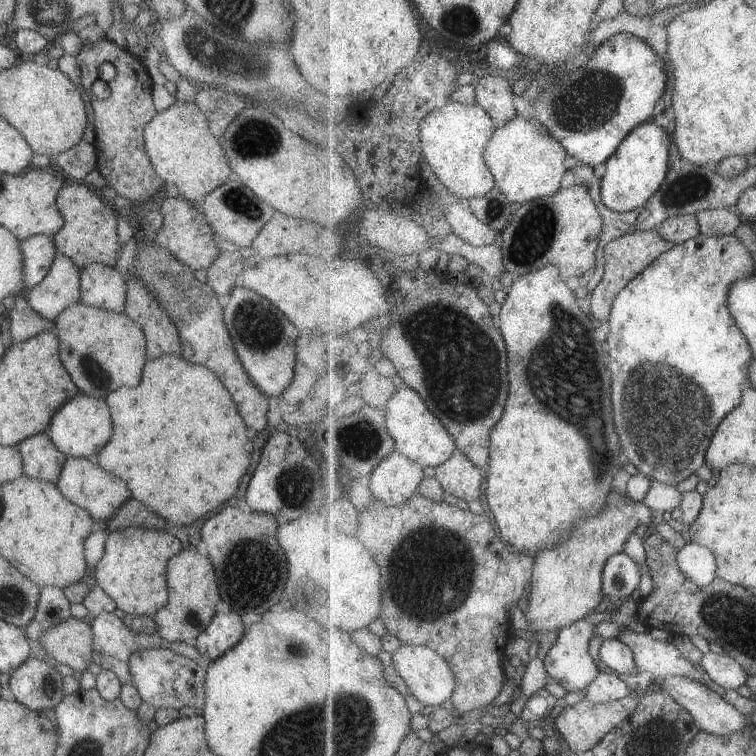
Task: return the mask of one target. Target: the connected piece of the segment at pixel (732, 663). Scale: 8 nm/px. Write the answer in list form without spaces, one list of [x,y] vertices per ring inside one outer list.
[[[711,651],[703,656],[701,663],[717,684],[729,690],[737,690],[739,686],[743,686],[750,675],[731,655]]]

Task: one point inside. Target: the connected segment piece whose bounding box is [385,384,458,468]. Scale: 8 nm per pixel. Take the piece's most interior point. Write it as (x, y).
(420, 435)

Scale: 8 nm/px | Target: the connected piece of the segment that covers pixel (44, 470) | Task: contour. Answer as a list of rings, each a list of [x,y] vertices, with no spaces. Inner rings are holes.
[[[43,433],[27,437],[17,446],[22,458],[22,474],[52,483],[59,480],[66,456],[61,454],[52,440]]]

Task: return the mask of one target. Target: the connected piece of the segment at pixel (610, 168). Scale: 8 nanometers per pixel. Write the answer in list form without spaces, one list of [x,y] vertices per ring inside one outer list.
[[[649,122],[637,127],[605,163],[606,172],[601,179],[606,206],[613,211],[629,212],[645,204],[667,178],[672,147],[671,132],[665,125]]]

